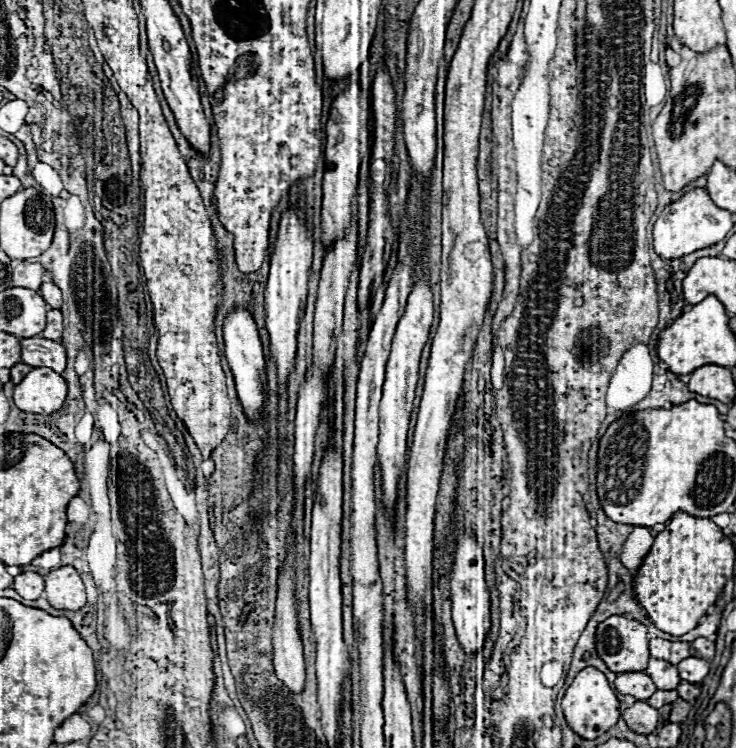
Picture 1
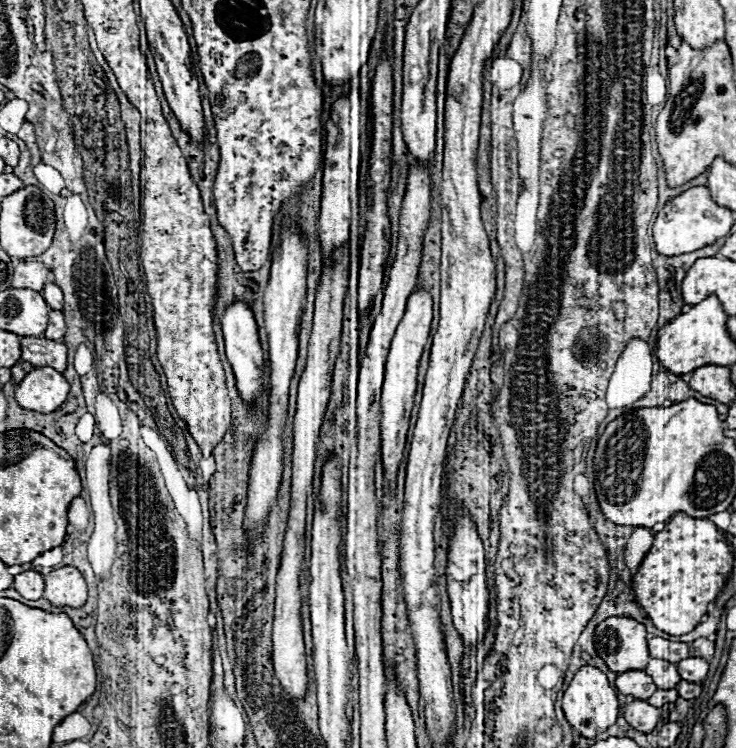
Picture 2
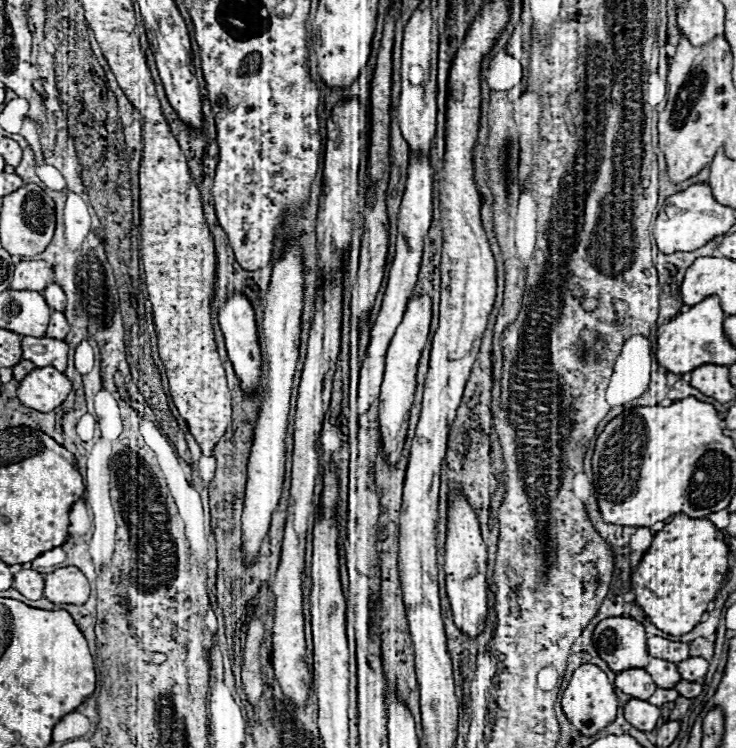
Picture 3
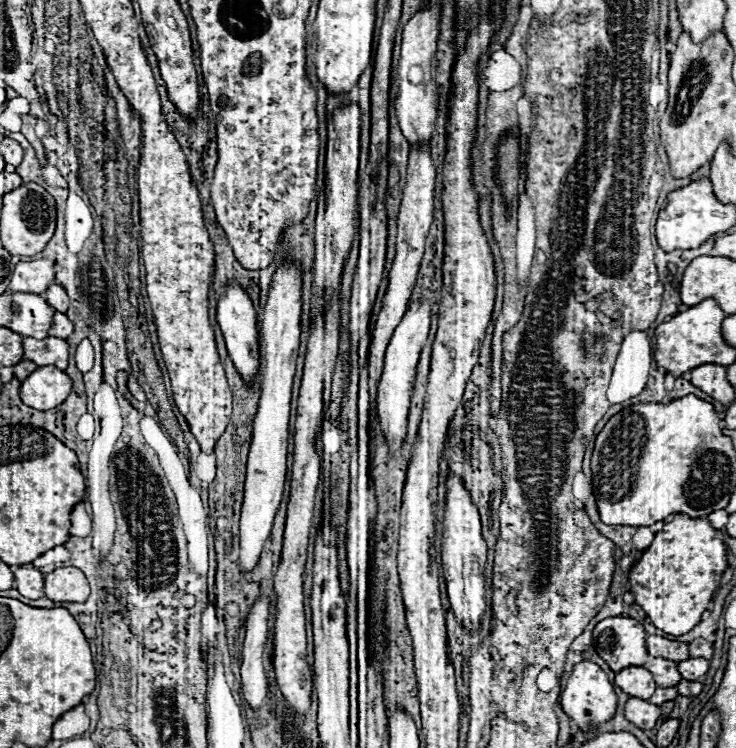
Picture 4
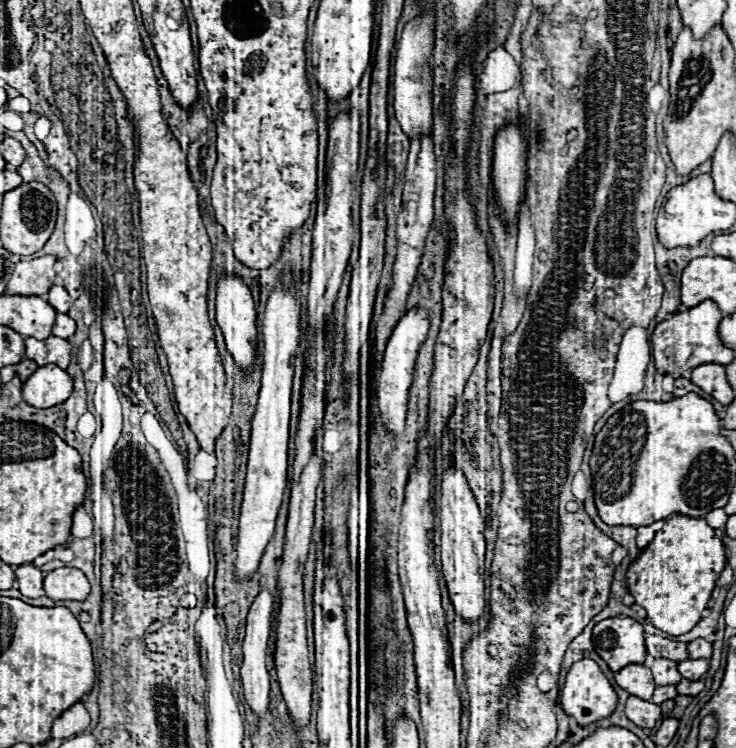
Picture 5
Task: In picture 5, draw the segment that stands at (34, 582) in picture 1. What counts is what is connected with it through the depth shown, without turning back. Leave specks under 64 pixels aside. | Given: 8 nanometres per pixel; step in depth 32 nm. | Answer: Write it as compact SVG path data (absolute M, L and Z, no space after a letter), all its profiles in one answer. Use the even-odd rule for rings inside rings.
M22 564L22 566L16 568L18 590L28 598L44 596L42 580L44 580L44 572L40 568L36 568L34 564Z

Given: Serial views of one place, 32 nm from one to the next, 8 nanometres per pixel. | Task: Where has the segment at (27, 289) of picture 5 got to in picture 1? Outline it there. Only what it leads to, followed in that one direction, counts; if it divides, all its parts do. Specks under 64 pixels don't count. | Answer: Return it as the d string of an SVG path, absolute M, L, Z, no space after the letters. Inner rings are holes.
M20 262L12 272L12 286L40 290L42 278L46 280L46 276L48 276L48 272L42 264L38 264L38 262Z

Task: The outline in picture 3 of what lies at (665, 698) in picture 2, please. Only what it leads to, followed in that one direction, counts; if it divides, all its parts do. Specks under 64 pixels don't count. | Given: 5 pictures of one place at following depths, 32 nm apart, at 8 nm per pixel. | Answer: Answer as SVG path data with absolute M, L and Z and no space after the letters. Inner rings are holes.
M656 688L656 692L652 694L652 698L648 702L656 704L656 706L662 706L664 702L674 702L678 696L680 694L674 688Z

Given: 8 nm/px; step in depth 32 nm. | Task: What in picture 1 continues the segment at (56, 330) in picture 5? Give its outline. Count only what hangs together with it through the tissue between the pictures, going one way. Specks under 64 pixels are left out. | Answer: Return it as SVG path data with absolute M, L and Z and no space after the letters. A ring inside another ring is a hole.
M50 310L48 312L48 324L46 324L46 330L42 332L42 336L48 336L48 340L60 340L62 332L64 332L62 312L60 310Z

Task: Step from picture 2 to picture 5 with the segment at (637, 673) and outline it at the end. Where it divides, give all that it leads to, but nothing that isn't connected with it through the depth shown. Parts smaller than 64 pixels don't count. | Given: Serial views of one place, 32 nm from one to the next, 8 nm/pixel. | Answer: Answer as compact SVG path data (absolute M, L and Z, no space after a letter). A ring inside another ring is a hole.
M644 664L624 666L620 670L620 674L616 672L616 684L620 688L624 688L626 692L630 692L632 696L640 696L642 700L650 700L654 688L656 688L656 684L652 680L652 672Z

